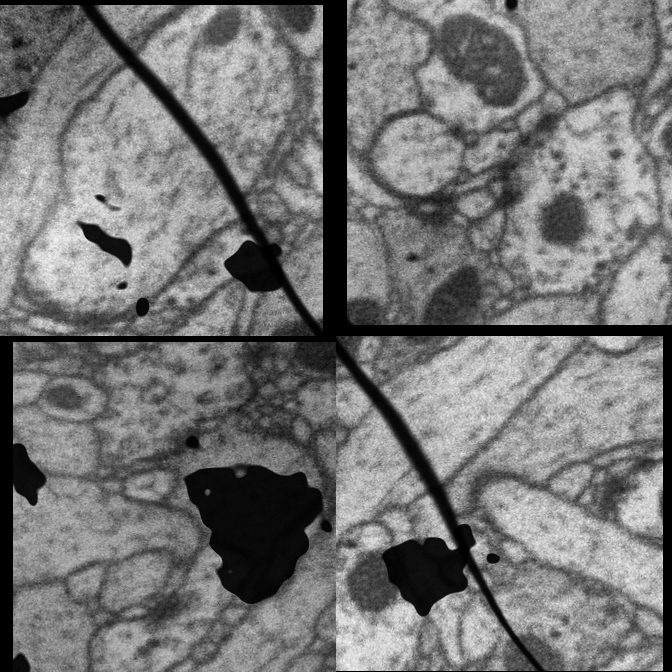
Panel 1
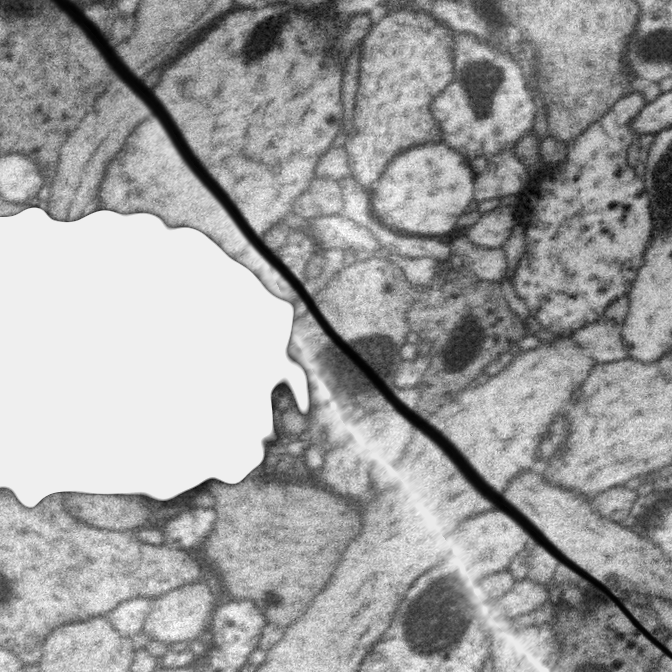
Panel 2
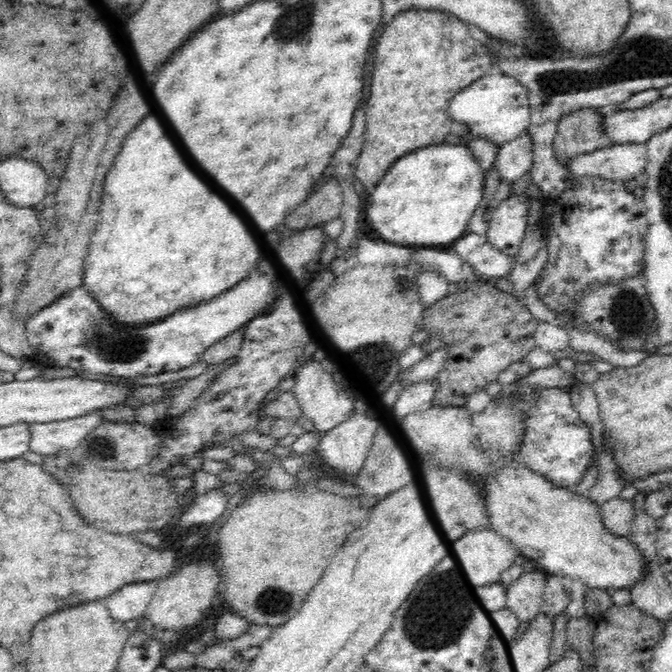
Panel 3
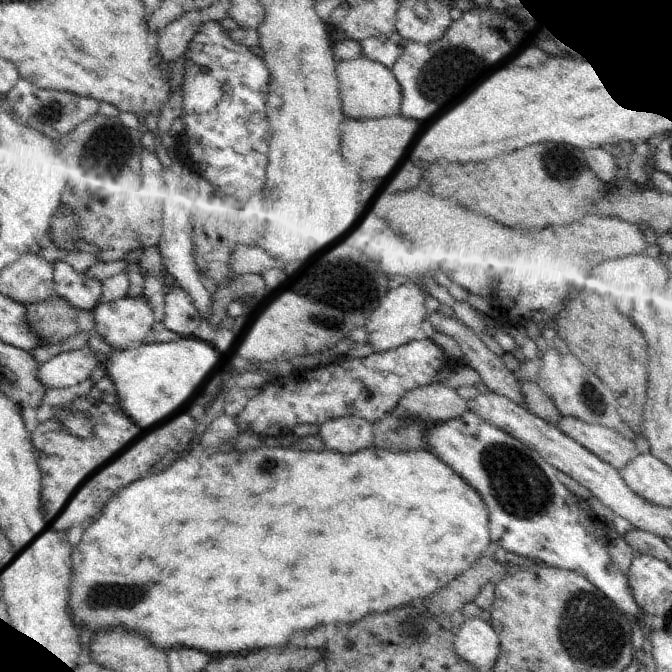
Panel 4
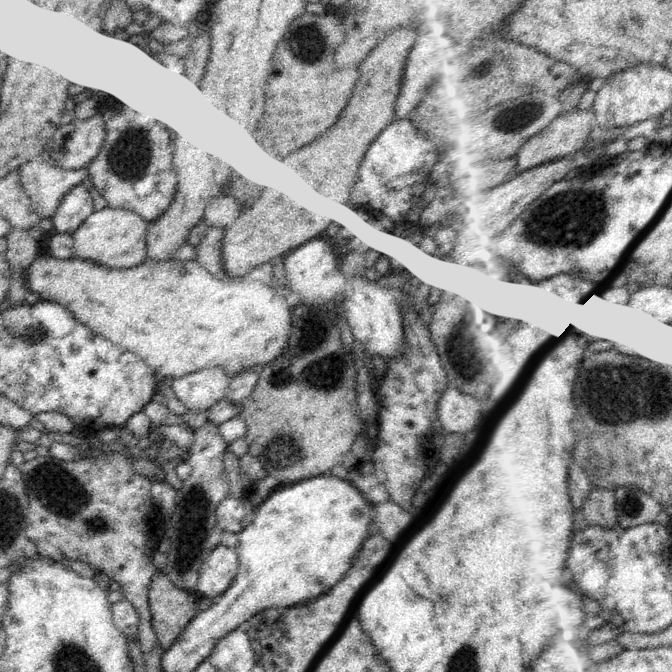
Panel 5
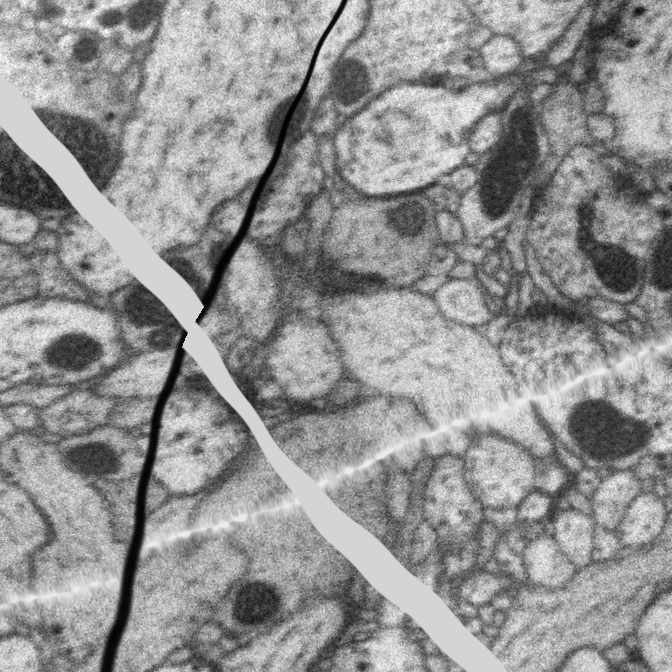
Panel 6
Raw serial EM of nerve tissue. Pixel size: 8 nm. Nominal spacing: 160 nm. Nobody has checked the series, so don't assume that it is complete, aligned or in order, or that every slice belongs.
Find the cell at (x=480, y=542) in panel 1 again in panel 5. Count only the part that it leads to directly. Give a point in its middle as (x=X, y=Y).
(x=44, y=185)

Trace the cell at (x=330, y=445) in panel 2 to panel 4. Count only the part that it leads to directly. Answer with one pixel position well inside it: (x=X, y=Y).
(x=396, y=319)

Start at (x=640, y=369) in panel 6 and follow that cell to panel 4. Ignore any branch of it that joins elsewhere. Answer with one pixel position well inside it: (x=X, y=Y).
(x=223, y=93)

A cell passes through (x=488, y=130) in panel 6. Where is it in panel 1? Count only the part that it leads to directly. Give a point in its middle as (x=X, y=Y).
(x=473, y=206)

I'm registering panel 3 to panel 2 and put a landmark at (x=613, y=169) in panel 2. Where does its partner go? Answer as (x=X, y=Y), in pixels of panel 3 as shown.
(x=620, y=171)

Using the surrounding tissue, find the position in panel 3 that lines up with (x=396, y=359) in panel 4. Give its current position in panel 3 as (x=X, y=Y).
(x=287, y=343)

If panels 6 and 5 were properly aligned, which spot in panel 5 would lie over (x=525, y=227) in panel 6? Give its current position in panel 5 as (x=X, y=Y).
(x=154, y=491)

